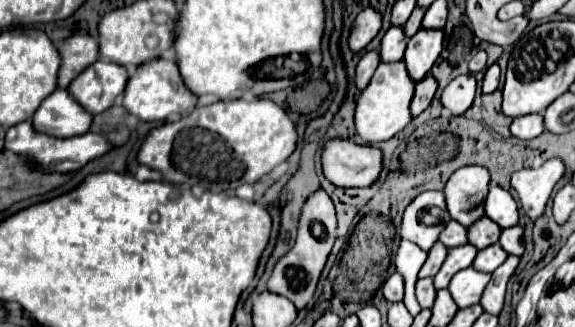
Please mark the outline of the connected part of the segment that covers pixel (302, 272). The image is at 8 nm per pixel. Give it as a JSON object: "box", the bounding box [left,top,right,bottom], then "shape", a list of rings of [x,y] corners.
{"box":[269,191,337,309],"shape":[[[317,191],[303,205],[295,245],[285,257],[279,259],[279,263],[275,267],[275,275],[269,279],[269,291],[287,297],[289,301],[293,301],[297,305],[297,309],[313,307],[319,277],[321,277],[325,263],[327,263],[327,257],[335,245],[335,231],[337,231],[335,205],[325,191]]]}

